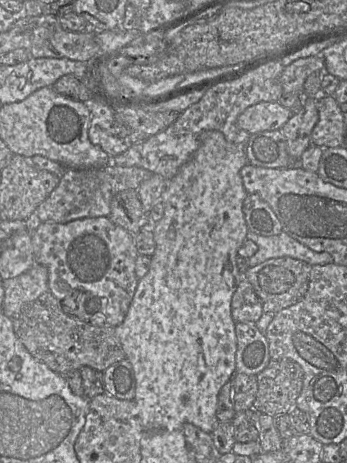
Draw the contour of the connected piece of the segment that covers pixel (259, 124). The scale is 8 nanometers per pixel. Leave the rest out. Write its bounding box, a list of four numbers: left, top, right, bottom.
[237,101,292,134]

